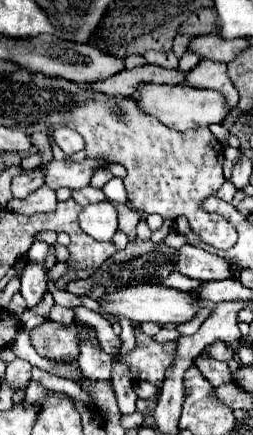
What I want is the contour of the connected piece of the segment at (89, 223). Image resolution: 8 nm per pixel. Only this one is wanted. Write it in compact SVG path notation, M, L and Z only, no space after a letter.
M109 201L87 205L79 213L79 225L89 237L97 241L111 241L117 231L117 209Z

